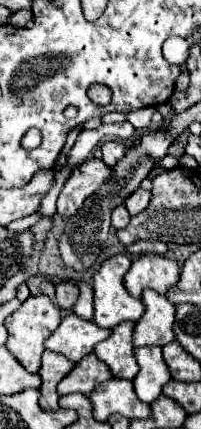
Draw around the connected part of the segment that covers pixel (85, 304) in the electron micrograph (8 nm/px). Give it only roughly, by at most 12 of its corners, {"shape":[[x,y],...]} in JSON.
{"shape":[[84,279],[74,281],[80,289],[76,305],[78,317],[90,321],[94,307],[92,289]]}

